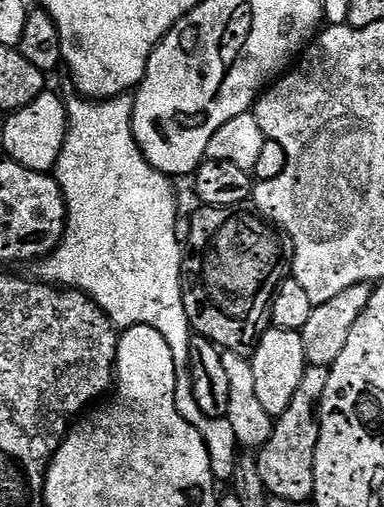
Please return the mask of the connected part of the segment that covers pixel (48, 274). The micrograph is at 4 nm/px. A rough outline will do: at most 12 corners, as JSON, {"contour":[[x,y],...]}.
{"contour":[[67,97],[66,231],[33,277],[151,326],[219,479],[238,437],[190,387],[184,246],[134,100]]}

